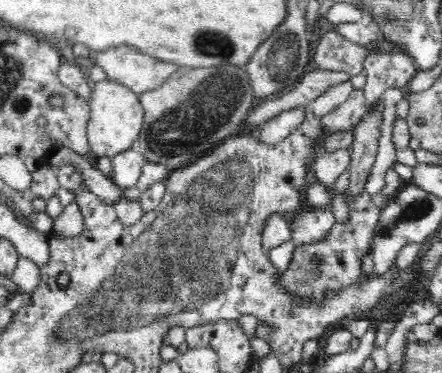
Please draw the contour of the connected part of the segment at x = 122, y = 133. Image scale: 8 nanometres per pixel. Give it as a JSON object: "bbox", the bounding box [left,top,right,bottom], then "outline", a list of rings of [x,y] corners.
{"bbox":[87,79,144,159],"outline":[[[104,79],[92,84],[93,90],[89,99],[89,120],[87,123],[87,137],[89,148],[98,159],[111,159],[126,149],[133,147],[133,143],[141,133],[144,123],[144,108],[139,94],[118,81]]]}

